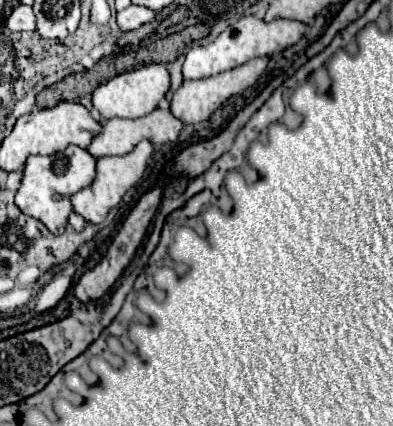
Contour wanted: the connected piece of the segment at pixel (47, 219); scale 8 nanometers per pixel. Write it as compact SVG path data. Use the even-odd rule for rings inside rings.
M68 146L64 152L52 154L52 156L30 156L24 164L22 182L16 192L16 206L24 214L40 220L52 234L58 236L64 232L68 216L72 212L72 204L68 202L68 196L92 184L96 176L94 168L96 168L96 160L84 148L78 148L78 146ZM56 192L64 196L62 202L52 198Z

